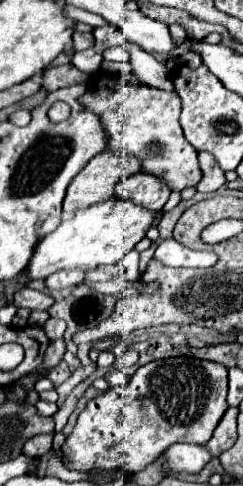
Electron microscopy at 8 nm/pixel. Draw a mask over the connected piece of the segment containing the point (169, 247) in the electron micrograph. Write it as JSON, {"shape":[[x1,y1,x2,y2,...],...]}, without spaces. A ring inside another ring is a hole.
{"shape":[[163,239,155,249,155,259,169,267,213,267,217,263,217,253,193,251,175,239]]}

